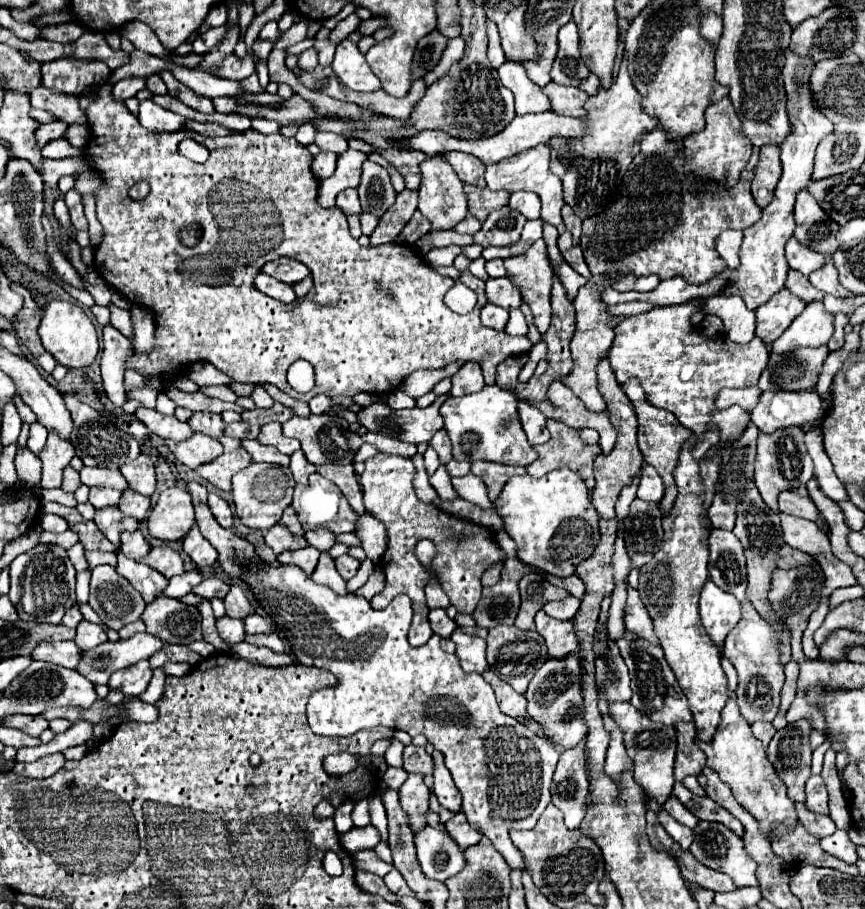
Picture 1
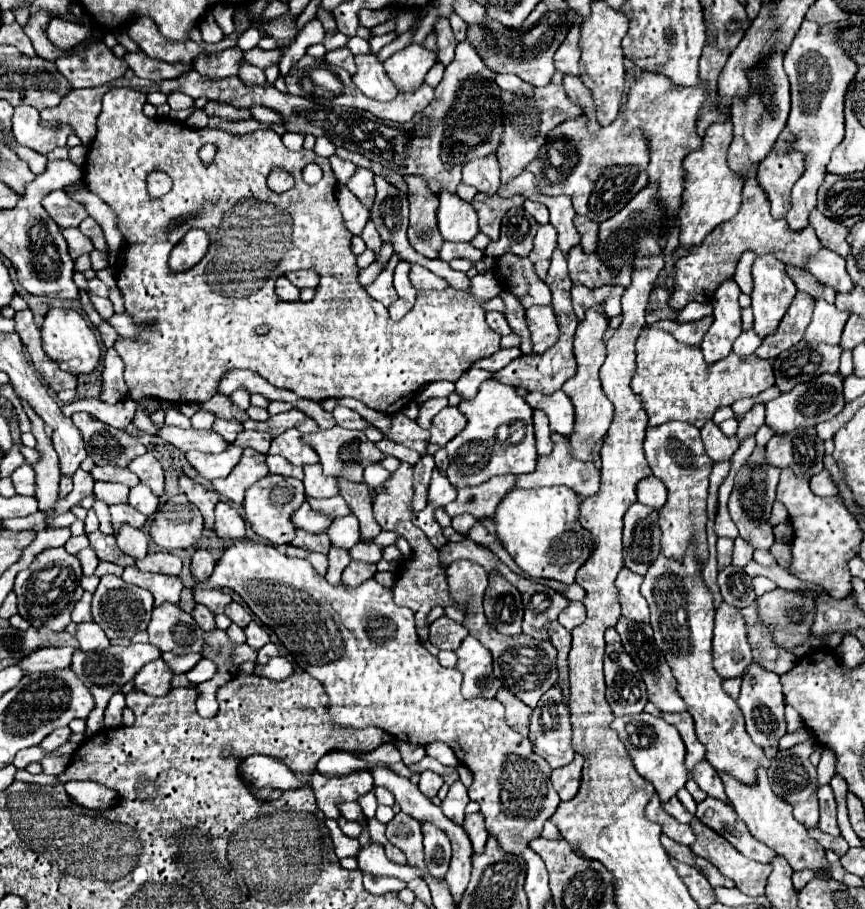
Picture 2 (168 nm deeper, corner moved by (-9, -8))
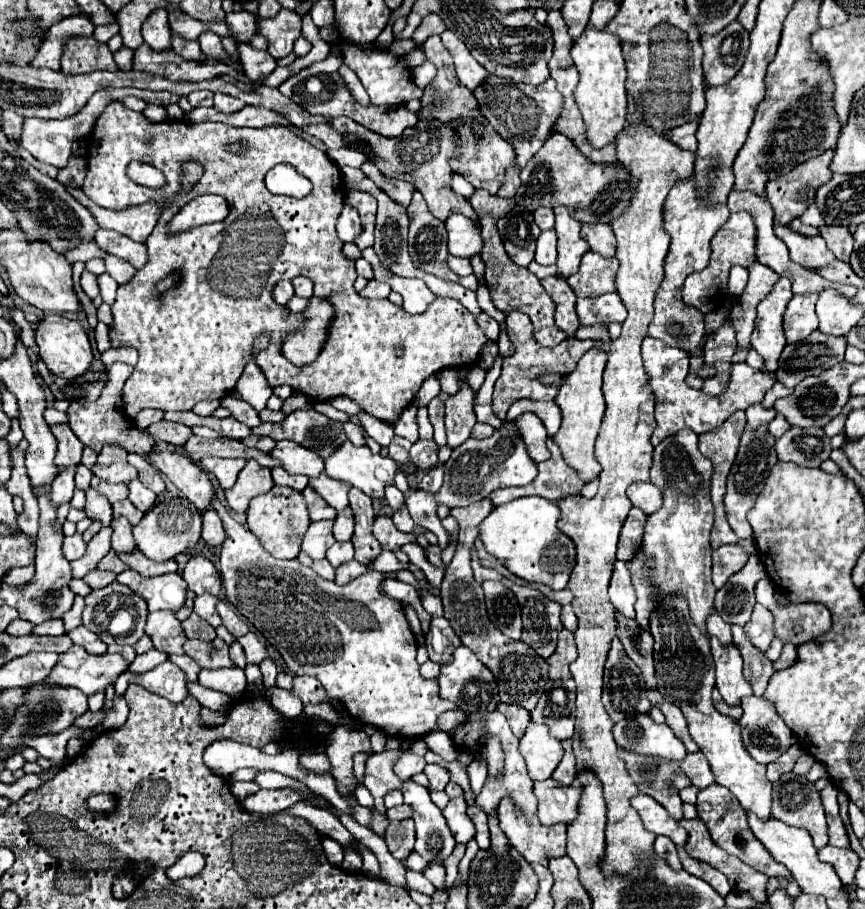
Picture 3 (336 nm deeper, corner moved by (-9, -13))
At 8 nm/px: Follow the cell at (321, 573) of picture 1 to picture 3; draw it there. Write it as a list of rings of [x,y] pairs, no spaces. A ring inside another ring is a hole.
[[[335,543],[329,551],[327,551],[327,561],[333,565],[333,567],[339,567],[347,561],[353,559],[353,543]]]

